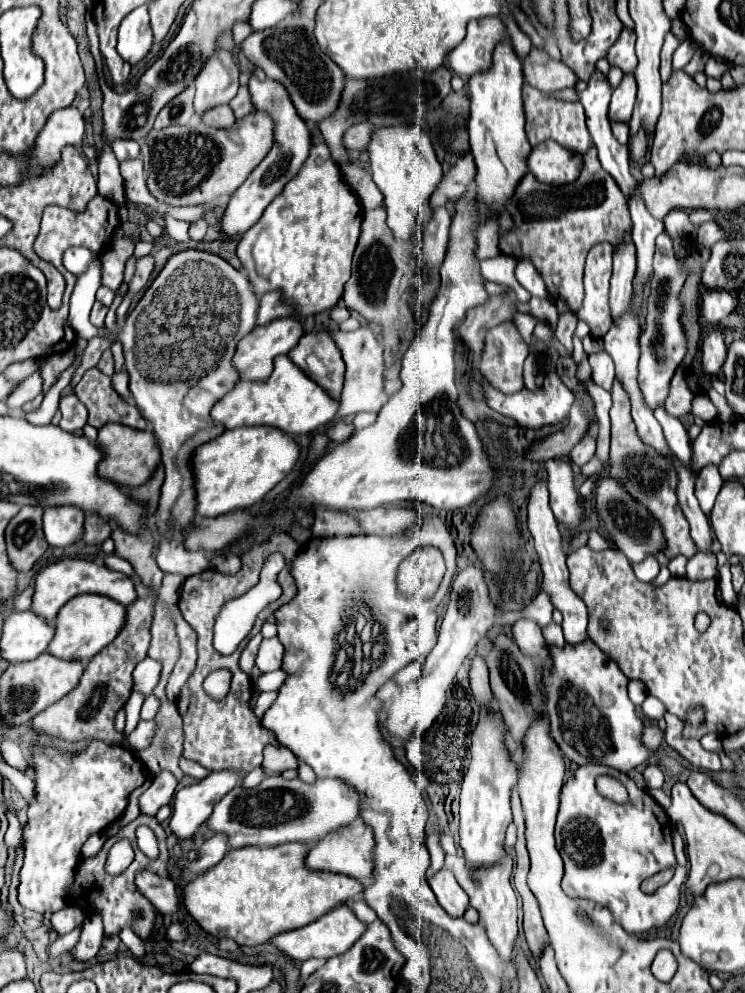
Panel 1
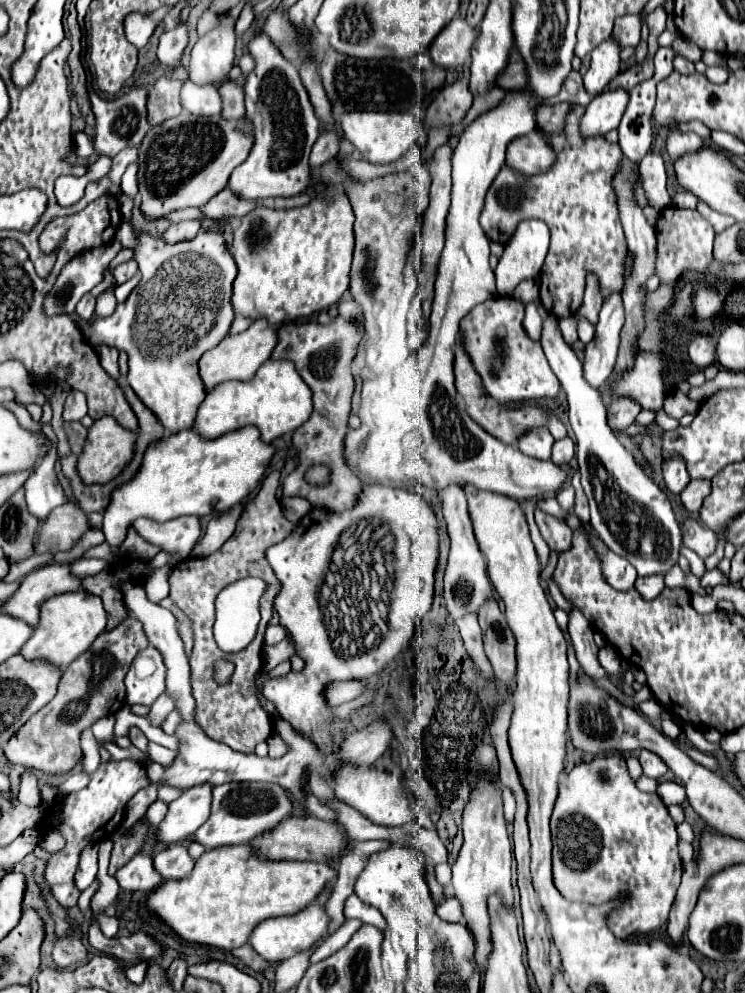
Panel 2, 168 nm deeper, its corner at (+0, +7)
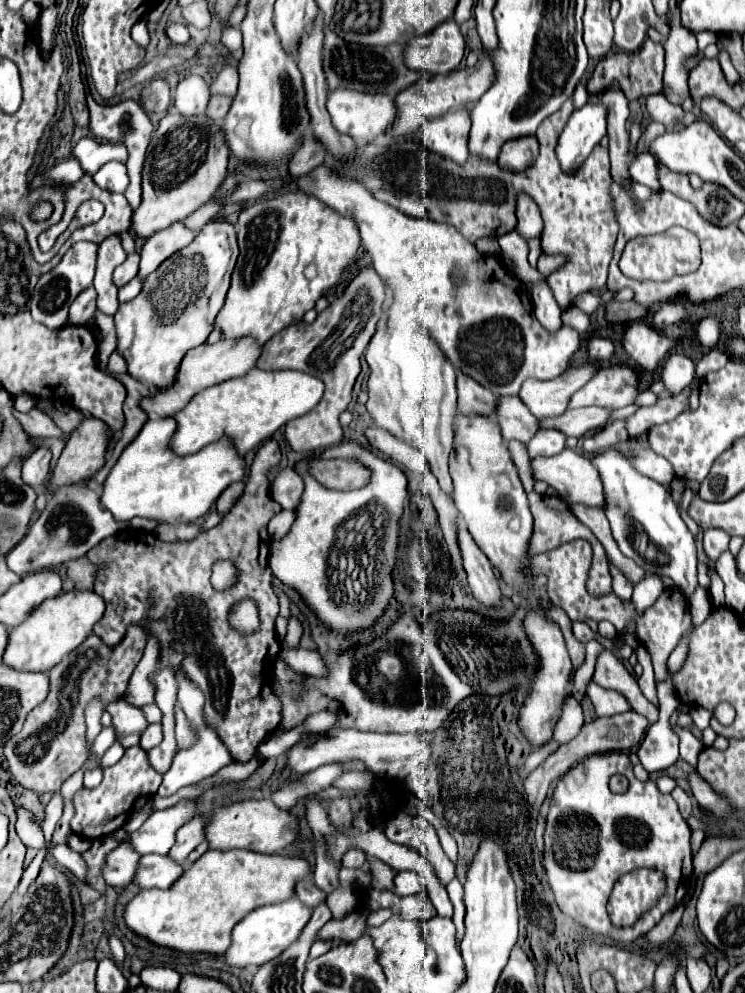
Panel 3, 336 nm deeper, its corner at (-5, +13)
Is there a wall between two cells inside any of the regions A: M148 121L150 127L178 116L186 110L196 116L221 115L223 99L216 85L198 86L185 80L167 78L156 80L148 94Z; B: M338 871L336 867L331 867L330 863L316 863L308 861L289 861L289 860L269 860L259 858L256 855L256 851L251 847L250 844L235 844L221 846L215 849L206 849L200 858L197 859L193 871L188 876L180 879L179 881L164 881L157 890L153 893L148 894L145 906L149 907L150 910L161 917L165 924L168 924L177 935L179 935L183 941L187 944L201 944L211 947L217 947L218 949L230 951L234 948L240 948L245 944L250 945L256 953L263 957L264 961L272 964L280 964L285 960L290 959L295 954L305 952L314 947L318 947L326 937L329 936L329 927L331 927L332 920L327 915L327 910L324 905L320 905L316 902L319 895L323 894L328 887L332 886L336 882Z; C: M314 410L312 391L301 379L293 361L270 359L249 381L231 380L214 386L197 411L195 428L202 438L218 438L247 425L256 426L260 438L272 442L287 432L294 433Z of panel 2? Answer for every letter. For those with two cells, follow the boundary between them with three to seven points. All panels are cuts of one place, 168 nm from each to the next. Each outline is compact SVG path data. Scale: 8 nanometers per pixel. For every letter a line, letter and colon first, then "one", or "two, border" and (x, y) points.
A: two, border (185, 80), (179, 91), (179, 100), (183, 109)
B: two, border (315, 901), (309, 902), (292, 914), (263, 919), (251, 931), (248, 943)
C: one

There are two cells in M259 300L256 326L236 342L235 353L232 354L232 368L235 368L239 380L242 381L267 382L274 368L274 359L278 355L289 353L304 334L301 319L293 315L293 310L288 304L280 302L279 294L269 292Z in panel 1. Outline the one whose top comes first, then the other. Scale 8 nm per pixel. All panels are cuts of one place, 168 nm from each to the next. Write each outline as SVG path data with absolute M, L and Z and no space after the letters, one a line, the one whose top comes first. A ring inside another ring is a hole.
M269 292L266 296L260 297L259 307L256 314L256 326L262 326L279 318L293 315L293 310L288 304L280 302L280 296L277 293Z
M288 316L271 321L262 326L255 326L247 335L236 342L235 353L232 354L231 364L239 374L239 380L267 382L274 368L274 359L285 355L297 345L304 331L301 319Z

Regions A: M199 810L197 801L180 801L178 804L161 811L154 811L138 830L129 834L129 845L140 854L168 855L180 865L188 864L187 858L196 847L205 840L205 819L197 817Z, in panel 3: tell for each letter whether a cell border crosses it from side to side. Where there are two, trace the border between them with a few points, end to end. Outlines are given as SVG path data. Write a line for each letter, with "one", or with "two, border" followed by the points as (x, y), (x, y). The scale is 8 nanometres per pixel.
A: two, border (196, 817), (184, 823), (175, 832), (174, 842), (167, 854)

